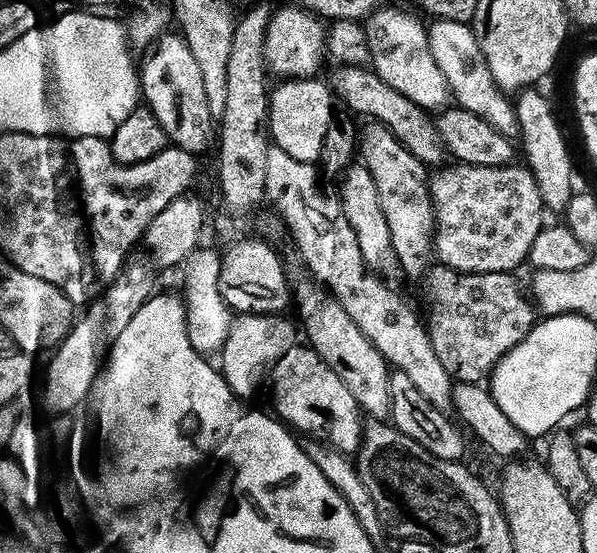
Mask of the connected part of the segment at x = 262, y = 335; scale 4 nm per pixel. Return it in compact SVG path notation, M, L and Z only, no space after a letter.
M262 312L250 313L244 318L236 317L229 336L222 339L221 342L221 346L223 346L221 370L227 381L235 388L257 381L266 370L268 373L285 356L285 352L289 352L289 348L296 345L297 342L296 323L294 321L291 323L287 316Z

